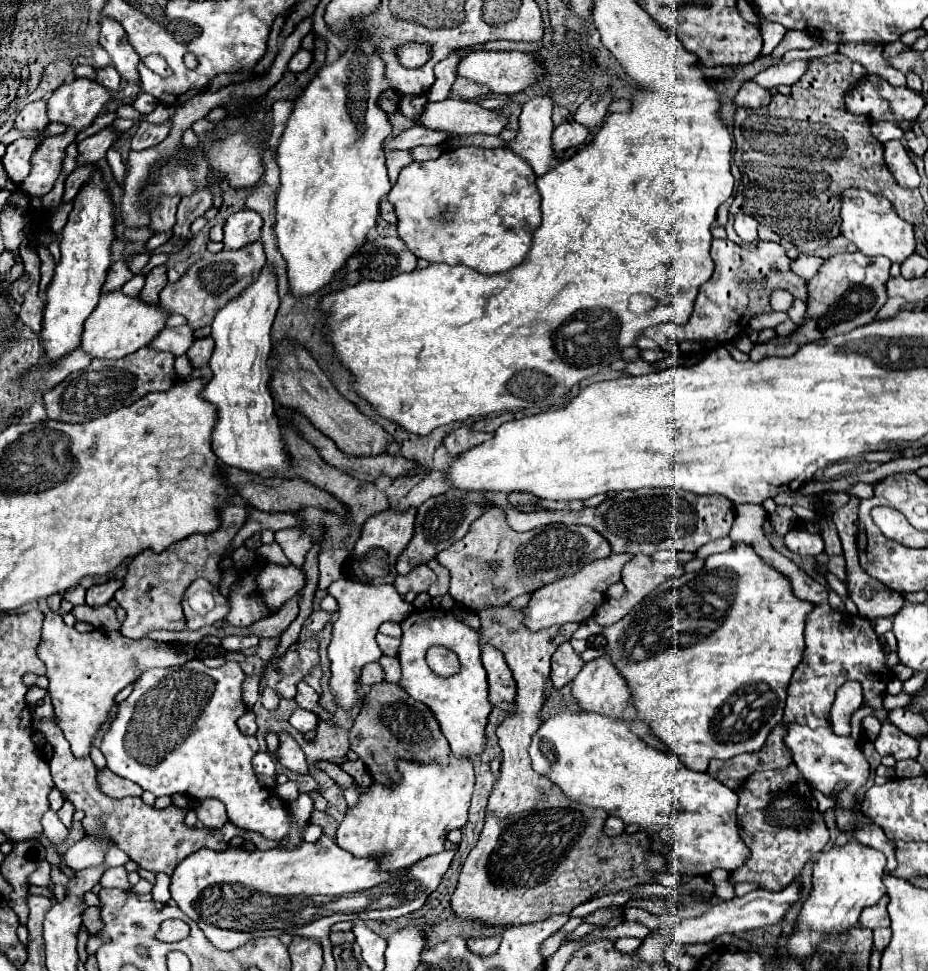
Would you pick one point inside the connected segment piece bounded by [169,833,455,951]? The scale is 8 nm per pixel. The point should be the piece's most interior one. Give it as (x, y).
(314, 885)

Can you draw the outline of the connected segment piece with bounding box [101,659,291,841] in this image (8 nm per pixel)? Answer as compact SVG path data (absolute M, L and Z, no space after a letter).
M191 659L179 667L149 669L137 681L133 693L119 703L115 721L103 737L101 753L107 759L107 769L119 777L127 777L151 791L155 797L163 795L189 795L193 799L219 799L227 807L229 821L241 829L257 831L267 839L281 841L289 835L291 819L285 803L279 795L267 787L261 787L253 769L253 757L259 751L257 739L247 737L237 729L237 719L243 717L249 707L243 699L245 673L239 663L227 661L223 667L209 669L199 659Z

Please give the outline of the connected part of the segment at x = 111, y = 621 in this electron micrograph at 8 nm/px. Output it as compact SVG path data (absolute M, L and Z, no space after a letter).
M87 604L75 606L72 614L77 621L86 621L93 625L95 629L107 629L107 631L117 631L121 627L114 609L108 605L101 607L89 607Z

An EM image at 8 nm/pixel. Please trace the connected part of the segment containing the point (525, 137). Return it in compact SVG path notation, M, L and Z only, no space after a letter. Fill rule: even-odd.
M539 93L523 105L519 115L519 135L511 141L515 153L525 157L533 167L537 177L543 177L557 165L551 133L553 133L553 113L555 101L549 93Z

